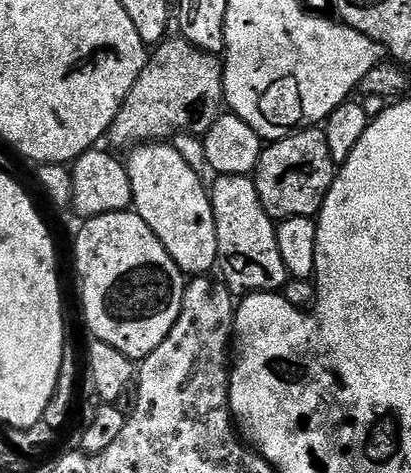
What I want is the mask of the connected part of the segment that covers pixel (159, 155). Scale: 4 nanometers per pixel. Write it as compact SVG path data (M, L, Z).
M171 143L136 145L126 158L127 174L131 184L134 212L161 239L165 251L185 275L207 275L216 268L219 259L217 227L211 206L208 186L181 159Z

